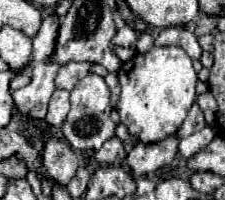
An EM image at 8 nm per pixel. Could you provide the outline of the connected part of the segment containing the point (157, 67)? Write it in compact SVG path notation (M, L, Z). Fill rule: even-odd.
M167 45L139 53L121 65L117 77L121 83L117 113L129 133L135 135L141 143L157 143L169 135L175 135L179 125L185 121L189 107L195 103L197 73L189 55L181 47Z

